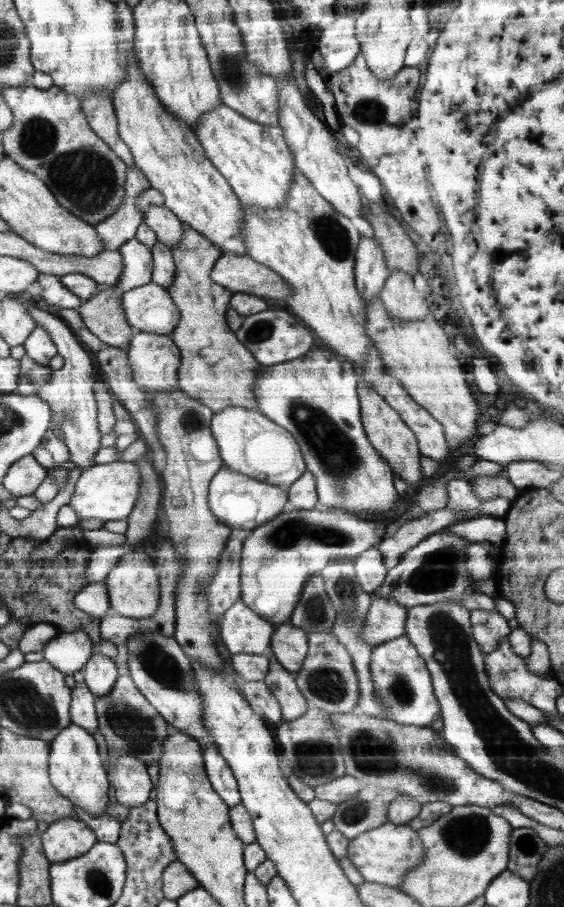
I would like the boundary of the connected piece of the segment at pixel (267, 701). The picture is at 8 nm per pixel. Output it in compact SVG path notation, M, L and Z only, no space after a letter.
M263 680L247 681L240 691L246 697L248 704L255 708L267 722L280 722L282 720L280 703L268 690Z

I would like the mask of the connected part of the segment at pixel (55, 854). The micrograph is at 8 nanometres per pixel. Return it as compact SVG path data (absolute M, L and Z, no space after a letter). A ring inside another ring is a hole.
M62 818L40 834L44 854L51 864L88 853L97 844L94 832L80 819Z

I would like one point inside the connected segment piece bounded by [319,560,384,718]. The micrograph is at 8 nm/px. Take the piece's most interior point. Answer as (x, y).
(351, 602)

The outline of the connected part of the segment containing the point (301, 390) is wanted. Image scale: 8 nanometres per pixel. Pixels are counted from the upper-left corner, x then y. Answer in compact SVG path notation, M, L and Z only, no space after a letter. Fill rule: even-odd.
M316 349L312 352L308 351L301 357L295 358L293 361L284 362L277 365L264 365L260 374L258 374L258 380L254 382L255 398L257 399L258 412L267 416L272 422L275 422L278 426L286 429L293 437L296 439L298 446L300 447L300 452L304 457L304 462L306 465L306 470L314 474L316 480L316 490L317 490L317 503L315 508L318 510L342 510L344 513L352 514L365 519L375 519L375 518L388 518L396 511L398 504L403 498L398 495L396 488L394 487L394 473L391 466L386 462L386 459L370 444L366 433L364 432L364 427L362 426L362 421L360 418L360 403L358 397L358 378L355 374L355 369L353 364L350 362L335 356L329 350Z

